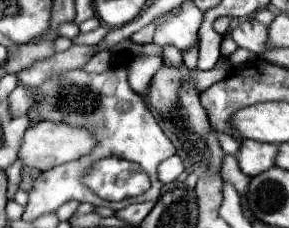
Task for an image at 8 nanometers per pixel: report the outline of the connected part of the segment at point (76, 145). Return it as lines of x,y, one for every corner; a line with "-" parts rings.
41,121
37,127
25,131
25,137
23,137
21,149
19,149
19,157
23,159
25,167
37,169
37,171
47,171
47,169
53,169
61,163
77,161
83,155
89,155
95,145
97,145
95,137
83,127
71,127
69,123

